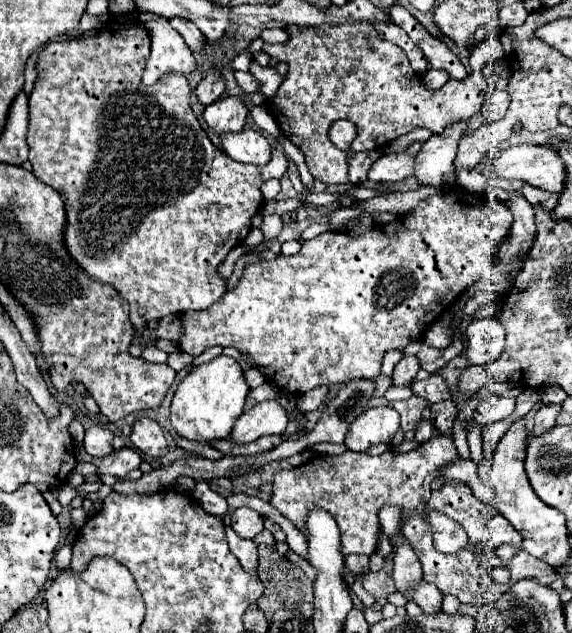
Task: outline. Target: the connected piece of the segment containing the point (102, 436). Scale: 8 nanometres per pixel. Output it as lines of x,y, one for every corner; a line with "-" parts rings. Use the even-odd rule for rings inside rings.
93,425
85,431
85,439
83,439
83,447
89,455
93,457
105,457
113,451
113,431

